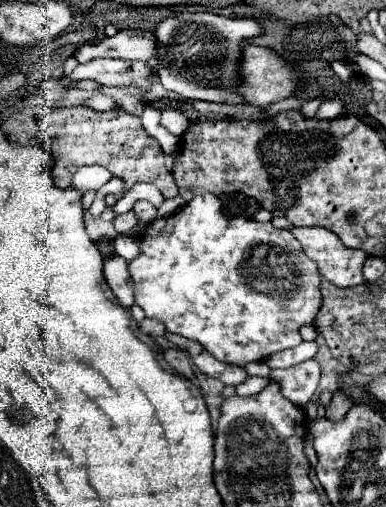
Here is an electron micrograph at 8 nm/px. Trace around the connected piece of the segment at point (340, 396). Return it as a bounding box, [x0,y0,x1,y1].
[326,391,352,421]

